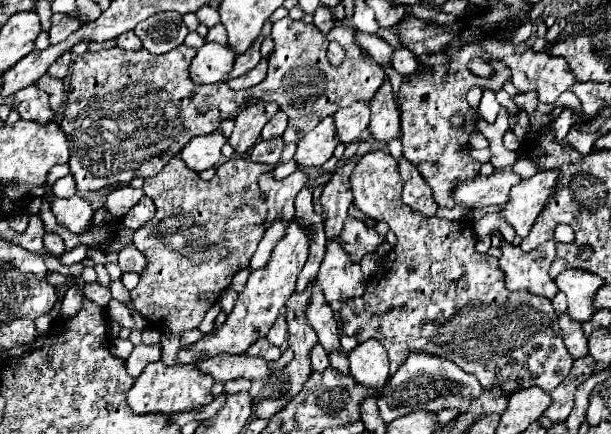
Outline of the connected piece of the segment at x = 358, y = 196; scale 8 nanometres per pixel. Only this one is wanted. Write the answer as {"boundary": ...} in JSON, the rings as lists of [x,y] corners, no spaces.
{"boundary":[[[375,151],[359,159],[351,175],[351,191],[355,197],[353,205],[373,219],[385,221],[397,235],[397,245],[375,271],[383,273],[383,277],[373,275],[367,285],[367,293],[343,305],[339,313],[343,333],[357,337],[361,343],[377,339],[387,349],[389,359],[397,359],[397,369],[407,359],[407,353],[425,351],[455,361],[463,371],[475,375],[485,389],[497,383],[513,393],[521,389],[523,381],[523,387],[537,385],[545,391],[553,391],[569,375],[573,357],[563,343],[563,331],[559,329],[551,301],[525,289],[507,291],[497,259],[481,255],[475,249],[477,233],[473,235],[473,223],[465,219],[443,221],[437,215],[425,217],[401,201],[401,189],[403,179],[399,175],[397,161],[389,153]]]}

